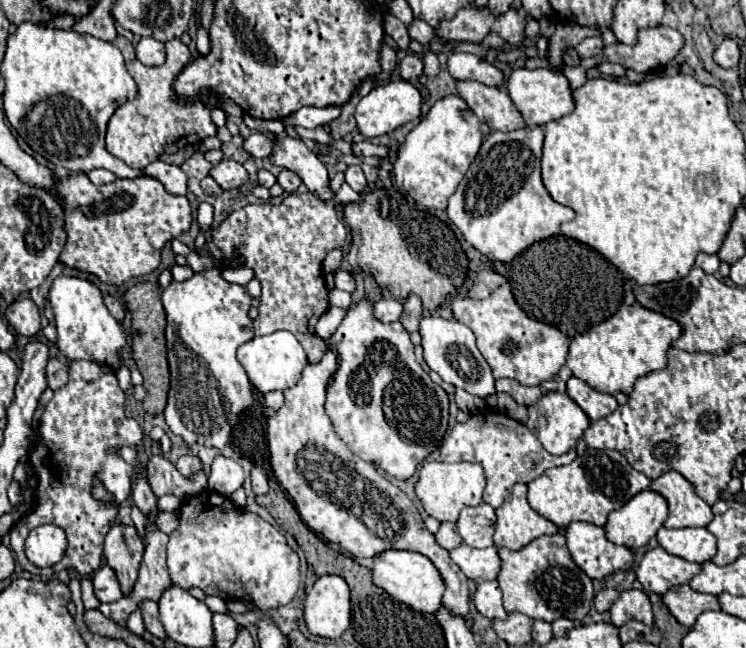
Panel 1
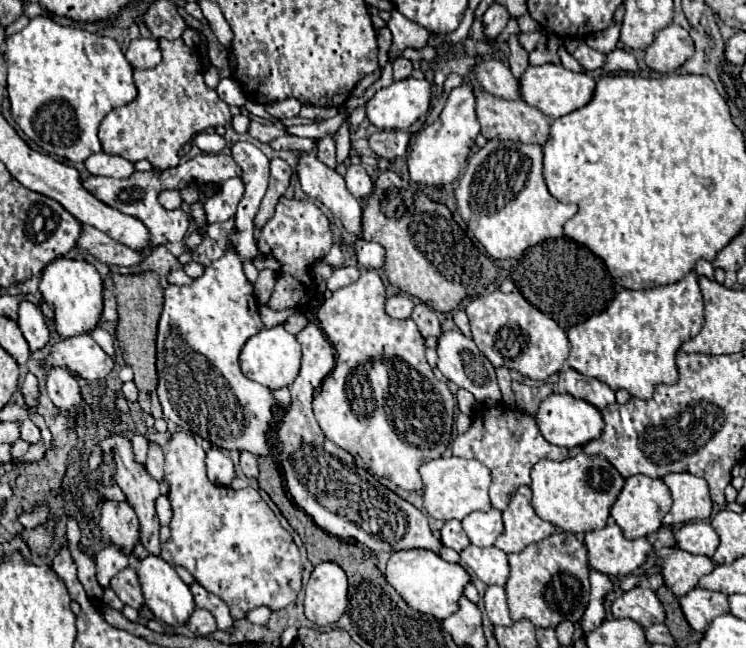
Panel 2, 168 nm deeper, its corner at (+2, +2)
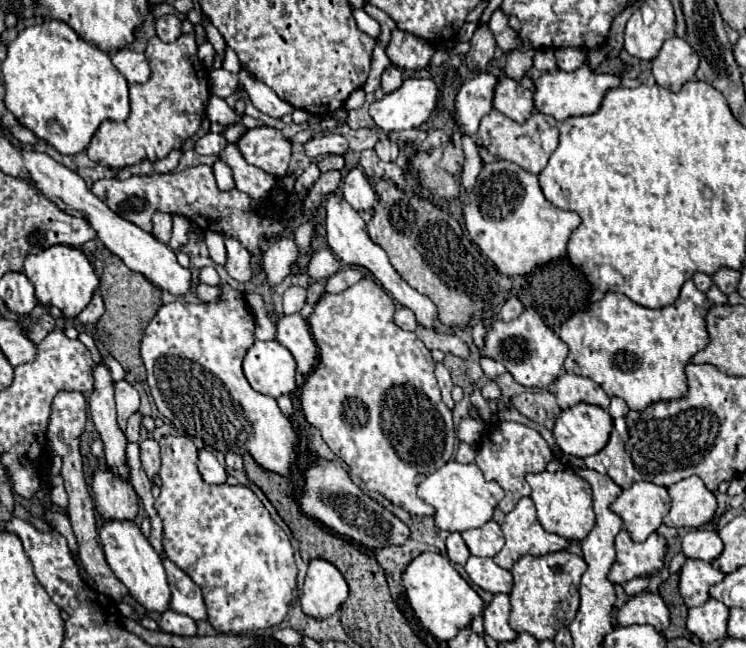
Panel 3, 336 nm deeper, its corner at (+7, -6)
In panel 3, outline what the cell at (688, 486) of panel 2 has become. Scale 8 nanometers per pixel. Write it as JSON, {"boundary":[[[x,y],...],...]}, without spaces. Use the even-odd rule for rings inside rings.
{"boundary":[[[689,476],[667,490],[671,496],[671,510],[667,514],[667,520],[671,522],[669,526],[701,528],[715,516],[717,500],[705,488],[701,478]]]}

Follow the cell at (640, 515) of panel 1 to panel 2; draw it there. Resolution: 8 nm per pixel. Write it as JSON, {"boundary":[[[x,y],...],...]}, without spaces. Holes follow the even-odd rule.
{"boundary":[[[636,474],[626,478],[616,502],[610,508],[610,516],[624,530],[626,538],[640,538],[640,536],[650,536],[662,526],[662,518],[670,512],[670,506],[672,506],[670,490],[660,478],[648,478],[648,476]]]}

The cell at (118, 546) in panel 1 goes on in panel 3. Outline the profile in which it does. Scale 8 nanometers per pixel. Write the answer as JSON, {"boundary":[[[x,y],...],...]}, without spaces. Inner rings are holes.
{"boundary":[[[97,470],[91,490],[95,494],[95,510],[103,520],[135,520],[139,498],[131,486],[109,470]]]}

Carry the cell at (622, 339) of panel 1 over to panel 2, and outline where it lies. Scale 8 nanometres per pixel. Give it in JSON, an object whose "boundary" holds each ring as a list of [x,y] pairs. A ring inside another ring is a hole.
{"boundary":[[[692,270],[680,282],[654,290],[622,290],[604,312],[590,316],[568,330],[568,366],[588,378],[598,378],[612,390],[628,390],[648,400],[656,384],[676,384],[676,352],[682,342],[692,340],[704,324],[704,300],[698,274]]]}

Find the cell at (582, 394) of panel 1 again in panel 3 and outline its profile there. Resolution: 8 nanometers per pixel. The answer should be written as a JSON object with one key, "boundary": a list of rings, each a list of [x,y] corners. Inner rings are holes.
{"boundary":[[[561,374],[549,390],[553,392],[561,408],[571,408],[579,402],[593,404],[603,410],[609,408],[609,396],[603,392],[603,388],[597,382],[577,374]]]}

